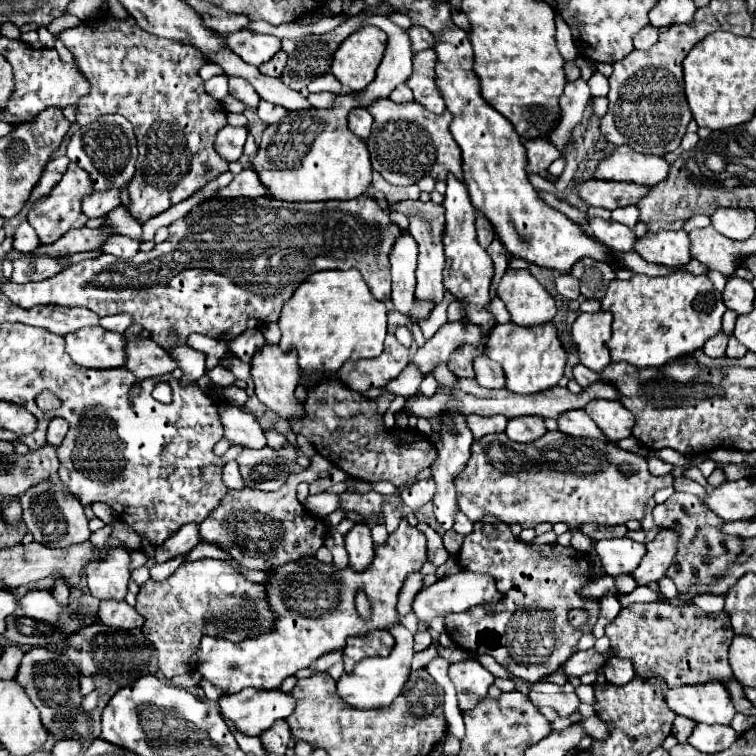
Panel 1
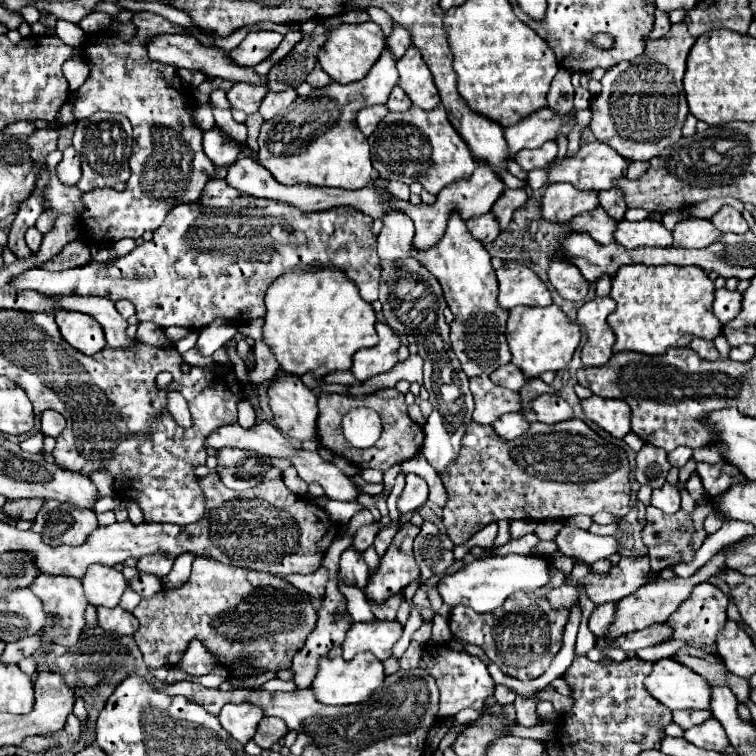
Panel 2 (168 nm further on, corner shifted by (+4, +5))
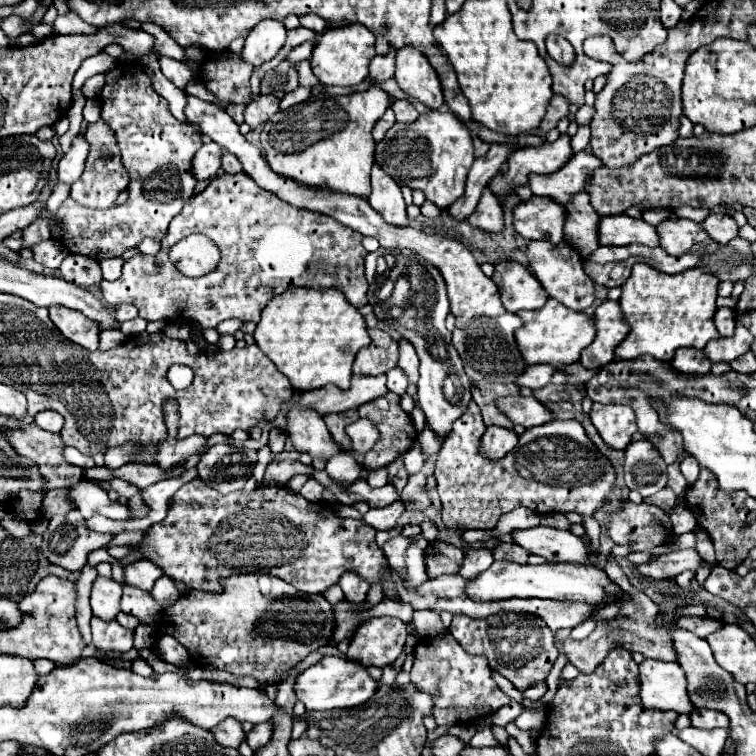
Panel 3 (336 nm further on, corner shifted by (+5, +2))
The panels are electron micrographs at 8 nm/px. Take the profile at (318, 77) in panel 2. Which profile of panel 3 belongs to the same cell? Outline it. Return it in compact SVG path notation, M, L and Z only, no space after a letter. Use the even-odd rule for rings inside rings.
M300 61L300 63L294 65L294 69L298 71L298 81L300 81L302 87L314 87L314 85L318 85L318 79L316 79L316 75L310 69L310 61Z

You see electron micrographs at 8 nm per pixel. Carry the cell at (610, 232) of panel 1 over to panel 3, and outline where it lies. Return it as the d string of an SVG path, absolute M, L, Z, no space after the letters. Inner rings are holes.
M580 191L570 199L566 207L566 223L564 237L574 249L588 259L598 249L598 213L590 205L590 197L586 191Z

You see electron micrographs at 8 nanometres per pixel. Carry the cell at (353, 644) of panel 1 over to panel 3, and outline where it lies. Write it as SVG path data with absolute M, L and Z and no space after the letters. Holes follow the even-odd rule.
M370 619L356 631L348 647L348 655L358 659L364 667L386 667L402 653L408 633L408 623L400 619Z

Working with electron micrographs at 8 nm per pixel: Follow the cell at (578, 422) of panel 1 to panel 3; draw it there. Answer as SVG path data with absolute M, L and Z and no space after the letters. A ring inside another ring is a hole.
M510 395L506 399L498 399L498 411L502 411L514 425L522 425L526 429L548 423L552 413L538 403L534 397Z

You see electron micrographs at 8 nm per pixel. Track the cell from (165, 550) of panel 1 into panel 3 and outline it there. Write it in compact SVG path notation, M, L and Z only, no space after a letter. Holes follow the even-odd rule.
M142 559L142 561L128 563L124 567L122 585L130 585L130 587L136 587L142 591L150 591L154 587L156 579L160 579L160 577L162 577L162 569L154 567L154 563L150 563L148 559Z

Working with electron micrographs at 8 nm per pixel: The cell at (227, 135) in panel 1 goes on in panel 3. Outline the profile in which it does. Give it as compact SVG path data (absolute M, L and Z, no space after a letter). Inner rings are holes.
M206 143L198 149L198 153L194 155L194 177L196 181L206 181L206 179L214 179L218 175L220 169L220 147L216 143Z

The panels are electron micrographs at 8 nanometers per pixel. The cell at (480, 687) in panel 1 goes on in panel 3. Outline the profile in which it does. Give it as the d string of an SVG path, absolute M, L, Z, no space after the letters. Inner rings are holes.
M450 633L426 637L416 645L410 683L418 691L432 695L434 719L438 725L476 721L510 703L510 697L492 679L492 669L486 659L466 653Z

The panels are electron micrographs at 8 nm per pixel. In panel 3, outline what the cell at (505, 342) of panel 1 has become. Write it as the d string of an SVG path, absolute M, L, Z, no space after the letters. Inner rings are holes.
M548 299L542 309L520 311L518 315L522 317L524 325L516 331L516 341L528 365L546 363L546 365L560 367L560 365L576 363L580 359L580 351L588 347L596 337L594 317L572 311L562 303L558 303L556 299Z

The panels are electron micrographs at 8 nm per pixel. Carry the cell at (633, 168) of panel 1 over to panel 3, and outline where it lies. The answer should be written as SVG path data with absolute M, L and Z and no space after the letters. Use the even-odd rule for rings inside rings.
M580 151L560 171L554 171L548 175L536 175L536 173L530 175L528 187L532 189L534 195L550 197L556 203L568 203L568 199L574 193L584 191L586 179L598 167L602 167L602 161L598 157L586 151Z

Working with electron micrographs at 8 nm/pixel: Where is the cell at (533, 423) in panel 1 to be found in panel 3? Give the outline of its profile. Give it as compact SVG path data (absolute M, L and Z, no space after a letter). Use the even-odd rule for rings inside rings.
M486 427L482 439L480 439L480 455L484 455L490 461L504 459L506 453L510 453L518 443L518 435L514 431L502 429L502 427Z

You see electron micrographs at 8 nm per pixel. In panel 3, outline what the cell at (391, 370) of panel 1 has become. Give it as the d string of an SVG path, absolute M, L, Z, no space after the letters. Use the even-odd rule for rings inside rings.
M372 327L368 329L372 343L362 347L354 361L354 375L382 375L398 363L398 341L386 331Z

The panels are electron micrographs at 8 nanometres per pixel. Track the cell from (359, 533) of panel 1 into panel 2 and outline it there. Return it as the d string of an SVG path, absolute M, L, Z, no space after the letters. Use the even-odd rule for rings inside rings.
M347 548L347 550L341 554L341 564L339 564L339 568L341 568L341 576L343 576L343 580L345 580L347 584L365 588L367 578L369 578L369 566L365 564L361 552L355 552L355 548Z

